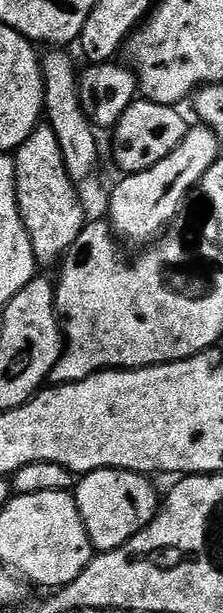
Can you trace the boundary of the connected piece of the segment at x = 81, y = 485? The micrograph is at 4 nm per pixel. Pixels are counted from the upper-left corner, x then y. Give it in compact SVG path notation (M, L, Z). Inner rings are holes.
M97 469L85 474L77 482L73 490L74 500L78 503L78 510L82 516L84 527L90 536L90 543L95 550L105 551L107 549L118 549L128 539L132 539L154 518L154 514L160 508L160 493L150 486L151 478L140 473L130 473L126 469Z

